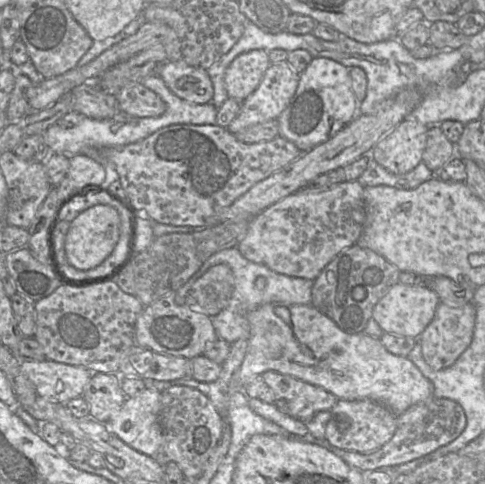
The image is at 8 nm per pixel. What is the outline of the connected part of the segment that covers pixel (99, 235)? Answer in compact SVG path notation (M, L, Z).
M95 205L69 222L63 234L68 263L79 270L91 270L99 266L113 252L120 232L120 217L110 205Z

